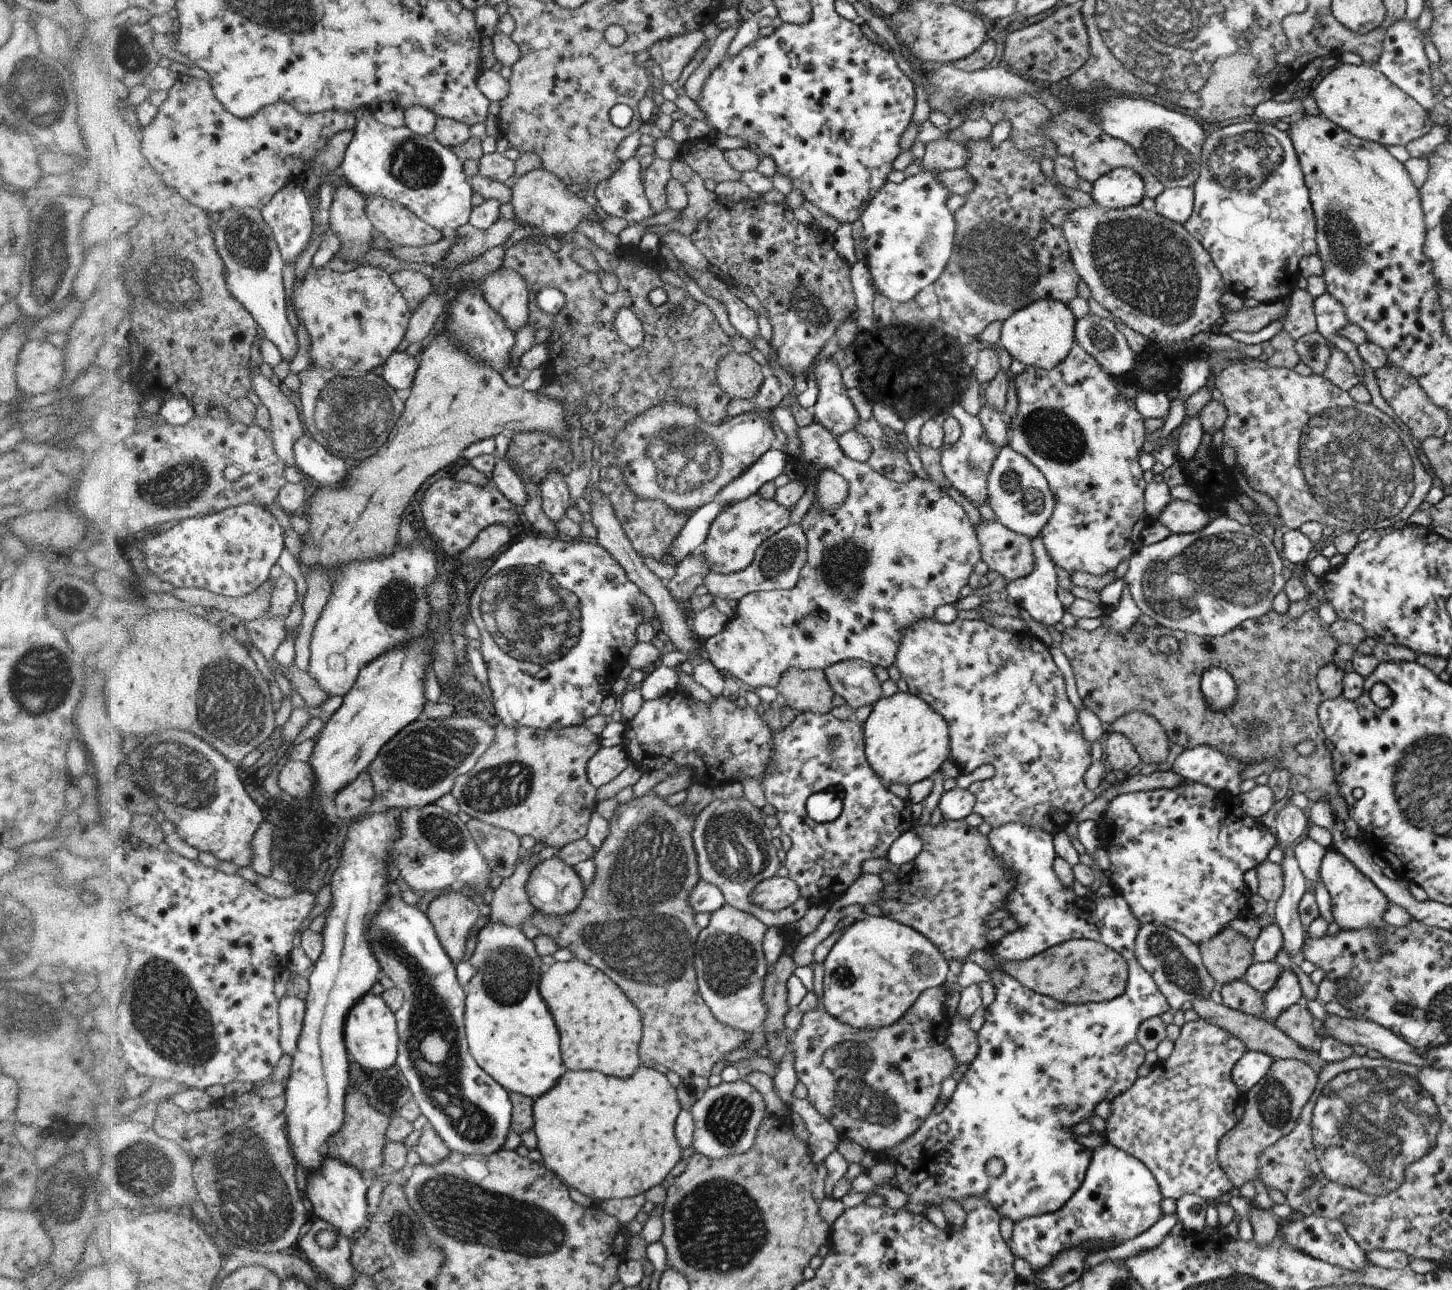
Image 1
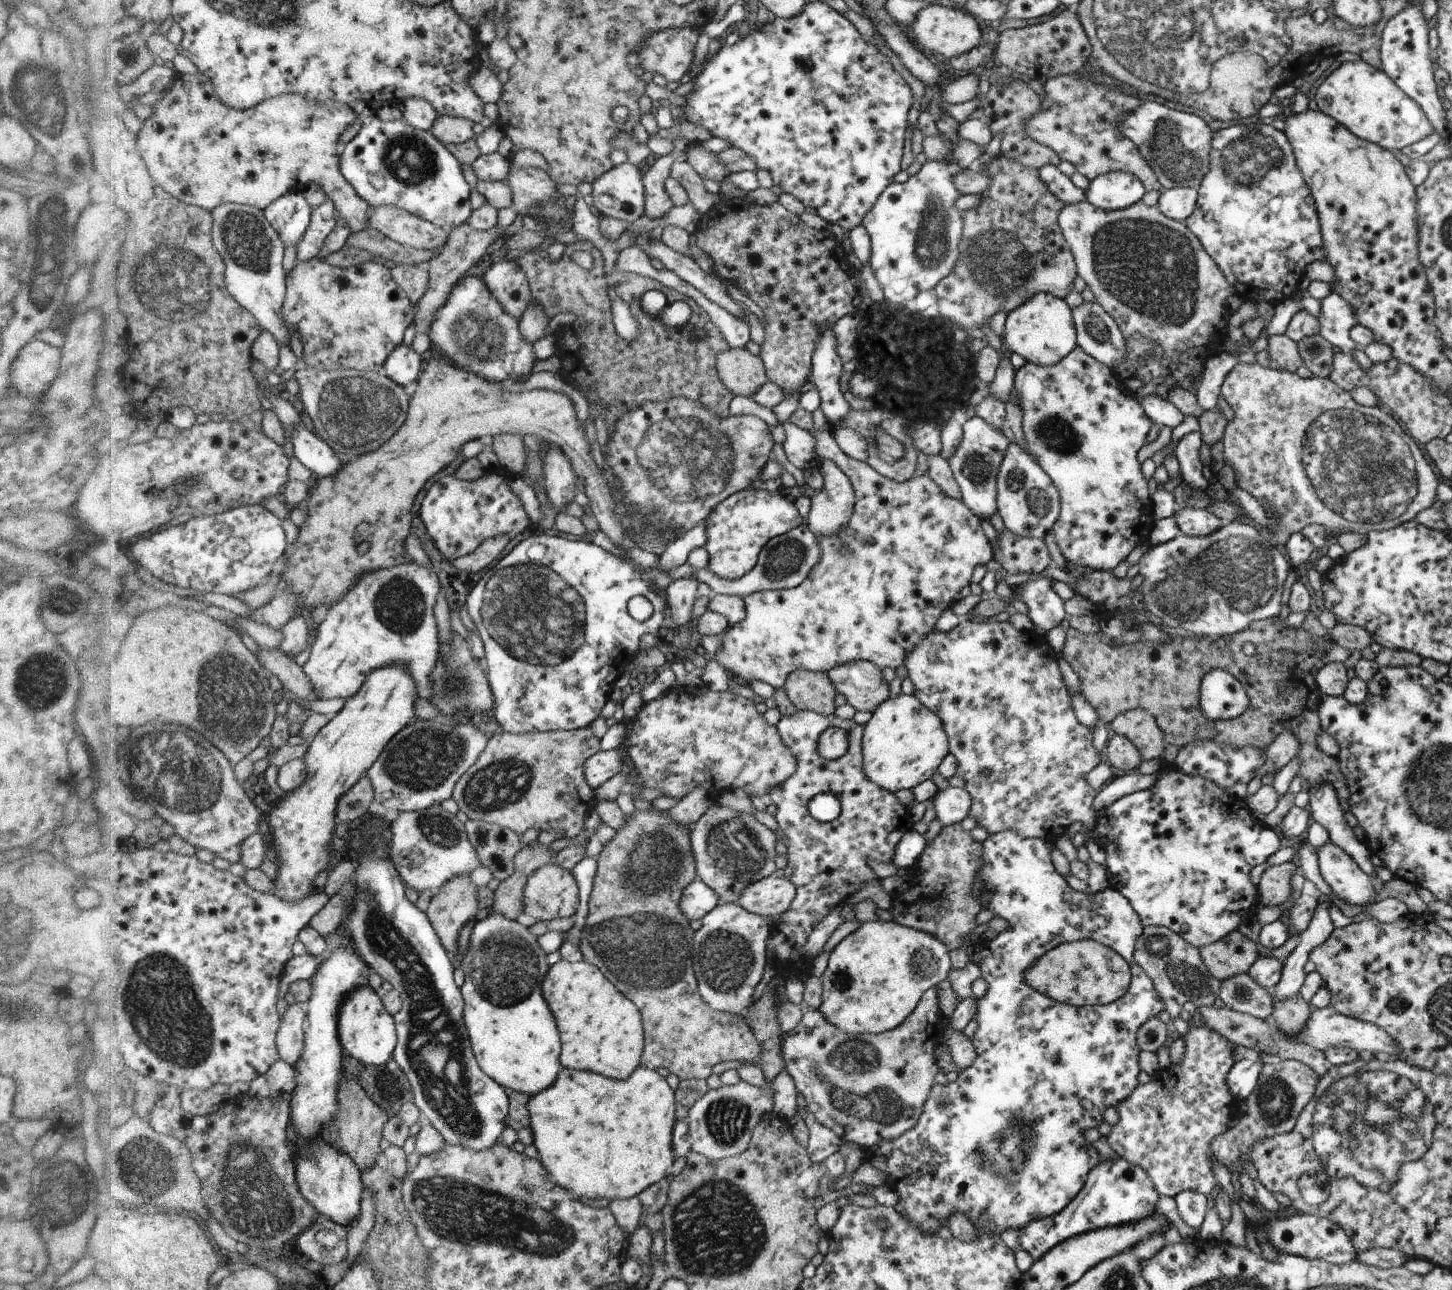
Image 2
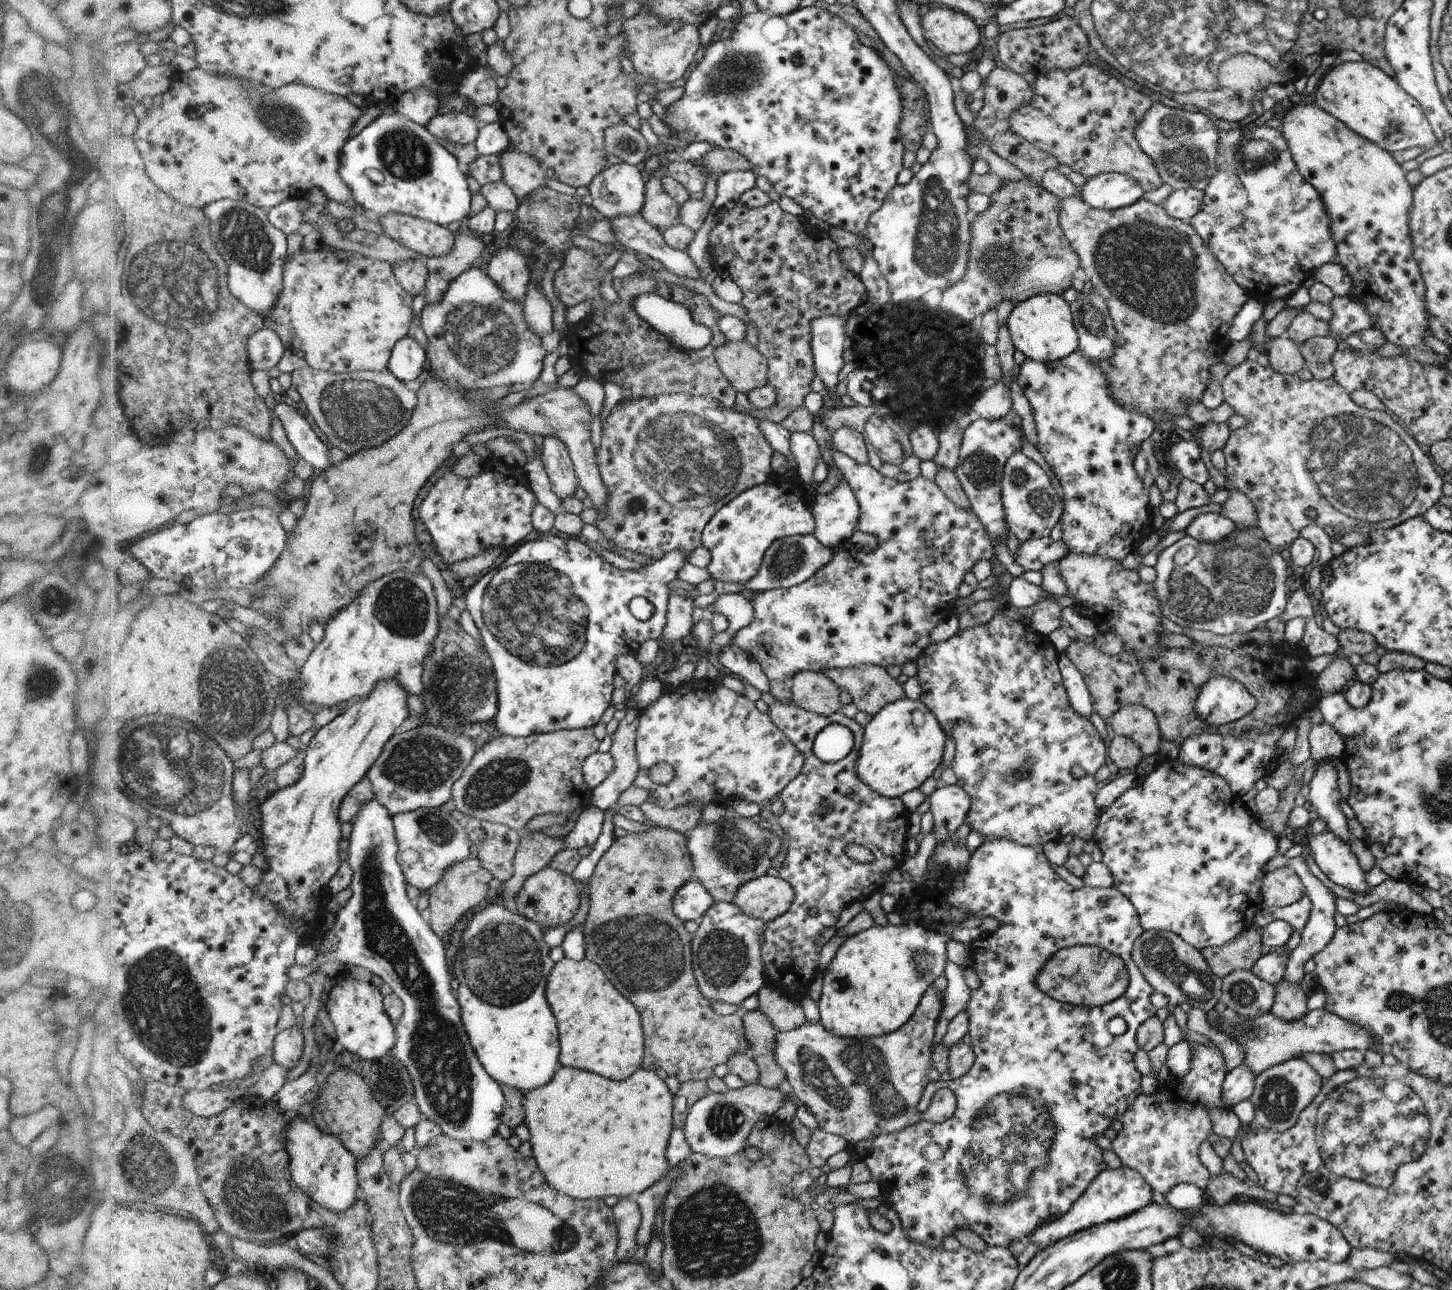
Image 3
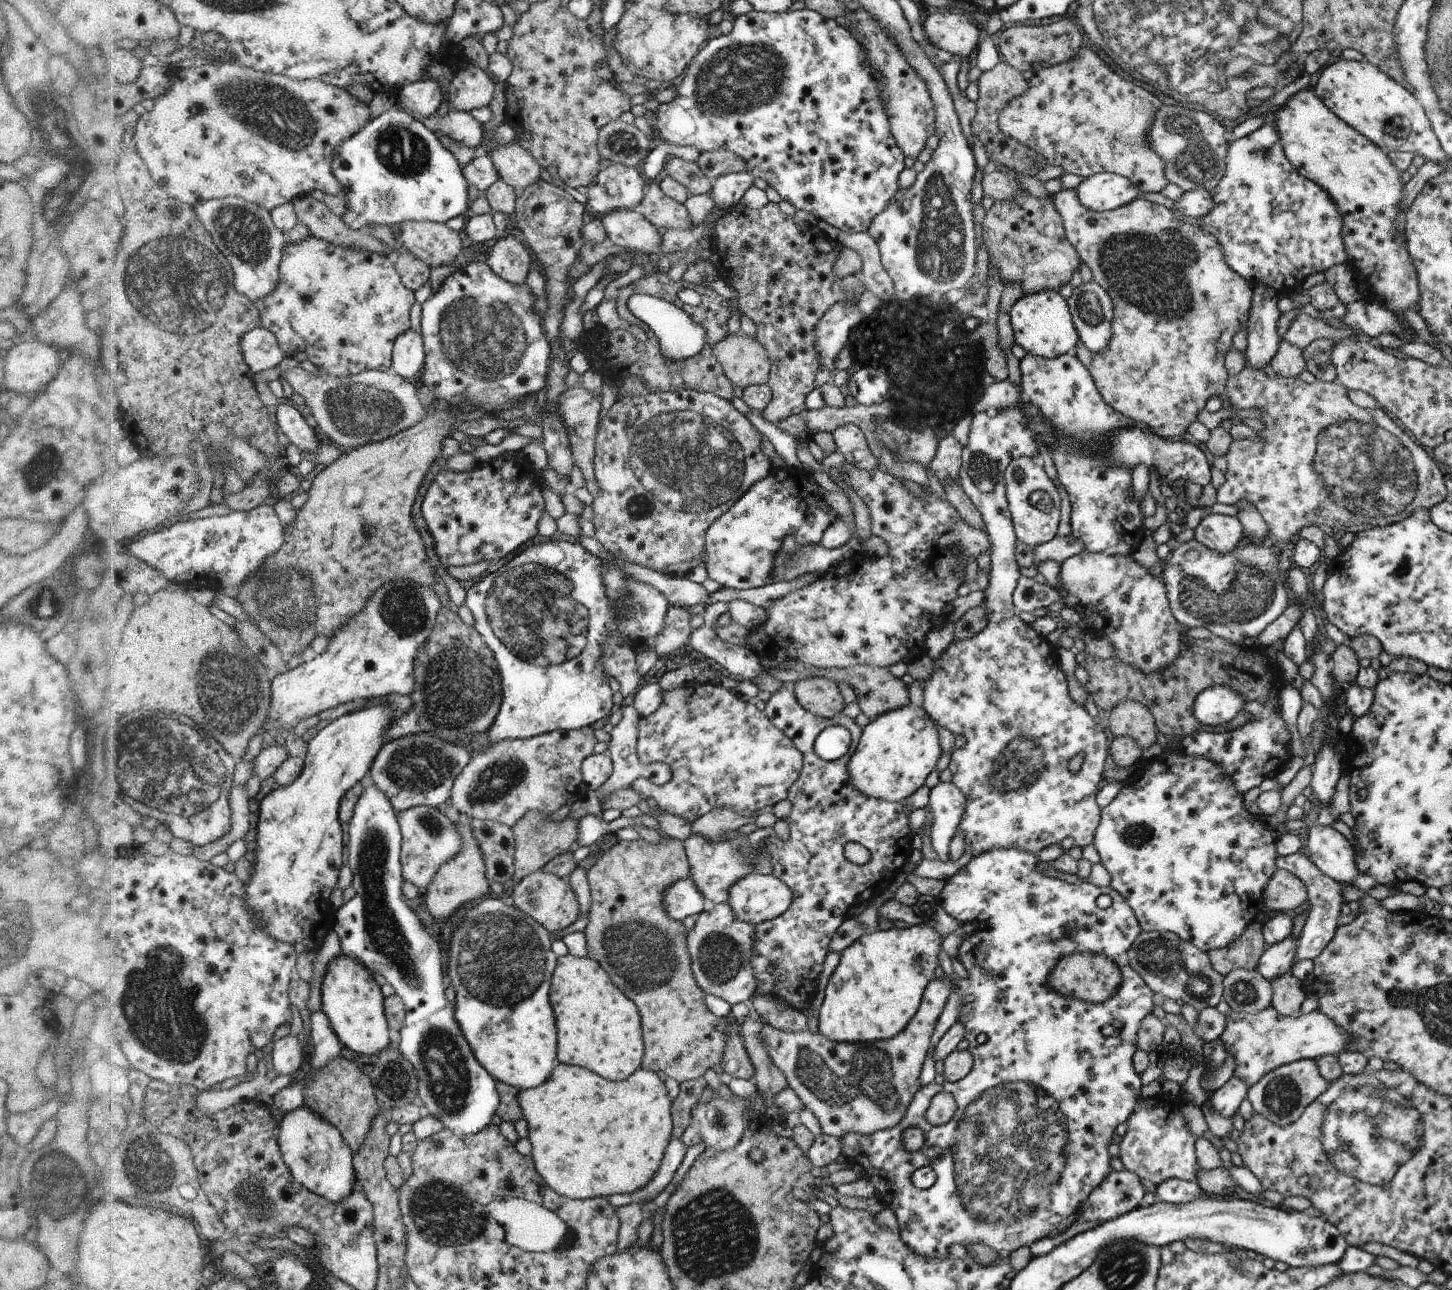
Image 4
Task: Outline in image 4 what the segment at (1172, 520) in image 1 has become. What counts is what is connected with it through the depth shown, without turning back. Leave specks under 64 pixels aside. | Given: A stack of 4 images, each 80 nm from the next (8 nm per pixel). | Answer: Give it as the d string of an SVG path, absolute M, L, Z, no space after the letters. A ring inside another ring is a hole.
M1212 512L1194 528L1194 538L1209 549L1225 555L1238 549L1247 537L1238 517Z

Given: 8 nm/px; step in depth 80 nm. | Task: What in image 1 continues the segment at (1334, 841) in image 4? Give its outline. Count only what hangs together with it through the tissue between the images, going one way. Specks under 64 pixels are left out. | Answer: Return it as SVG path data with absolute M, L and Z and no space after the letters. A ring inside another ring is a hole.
M1334 847L1326 848L1326 854L1321 860L1321 879L1331 896L1331 911L1334 920L1341 929L1357 929L1366 925L1374 925L1381 931L1387 924L1382 915L1389 904L1389 900L1378 887Z

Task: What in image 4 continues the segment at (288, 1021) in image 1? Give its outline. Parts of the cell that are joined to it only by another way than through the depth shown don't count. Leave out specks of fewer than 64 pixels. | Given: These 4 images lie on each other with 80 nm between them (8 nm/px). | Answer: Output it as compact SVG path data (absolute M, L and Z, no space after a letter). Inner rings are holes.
M286 1036L277 1041L271 1053L276 1074L278 1076L296 1074L302 1068L304 1059L307 1058L307 1054L304 1053L309 1053L308 1048L302 1046L298 1037Z

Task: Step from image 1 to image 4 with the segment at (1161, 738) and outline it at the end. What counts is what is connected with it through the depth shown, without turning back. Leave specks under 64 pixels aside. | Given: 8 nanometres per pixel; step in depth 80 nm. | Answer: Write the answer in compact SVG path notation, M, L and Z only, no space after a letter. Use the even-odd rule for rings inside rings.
M1125 700L1109 713L1106 731L1111 737L1133 738L1142 750L1156 744L1156 720L1146 705Z

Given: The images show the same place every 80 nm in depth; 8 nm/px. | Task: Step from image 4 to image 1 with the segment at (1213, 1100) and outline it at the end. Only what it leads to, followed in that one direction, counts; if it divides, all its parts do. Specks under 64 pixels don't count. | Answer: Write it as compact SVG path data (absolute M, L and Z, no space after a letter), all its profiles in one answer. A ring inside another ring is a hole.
M1247 1051L1233 1068L1233 1081L1244 1096L1270 1070L1275 1061L1266 1053Z

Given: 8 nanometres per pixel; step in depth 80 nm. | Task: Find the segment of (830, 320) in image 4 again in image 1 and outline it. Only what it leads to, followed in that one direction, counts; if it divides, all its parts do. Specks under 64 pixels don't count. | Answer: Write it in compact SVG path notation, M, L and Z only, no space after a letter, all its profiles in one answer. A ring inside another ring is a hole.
M831 357L815 360L812 375L819 388L817 403L812 408L816 423L825 425L835 437L854 429L859 416L846 395L842 381L843 365Z

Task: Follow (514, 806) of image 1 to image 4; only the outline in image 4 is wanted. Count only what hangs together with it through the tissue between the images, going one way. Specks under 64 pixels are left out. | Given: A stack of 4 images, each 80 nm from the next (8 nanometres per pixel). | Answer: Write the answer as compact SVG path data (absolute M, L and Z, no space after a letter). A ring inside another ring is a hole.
M585 726L574 731L553 730L529 739L506 739L492 745L484 754L474 756L453 784L452 805L473 819L493 820L506 826L518 823L530 811L556 811L568 802L589 796L581 773L584 760L594 753L597 744L594 729Z

